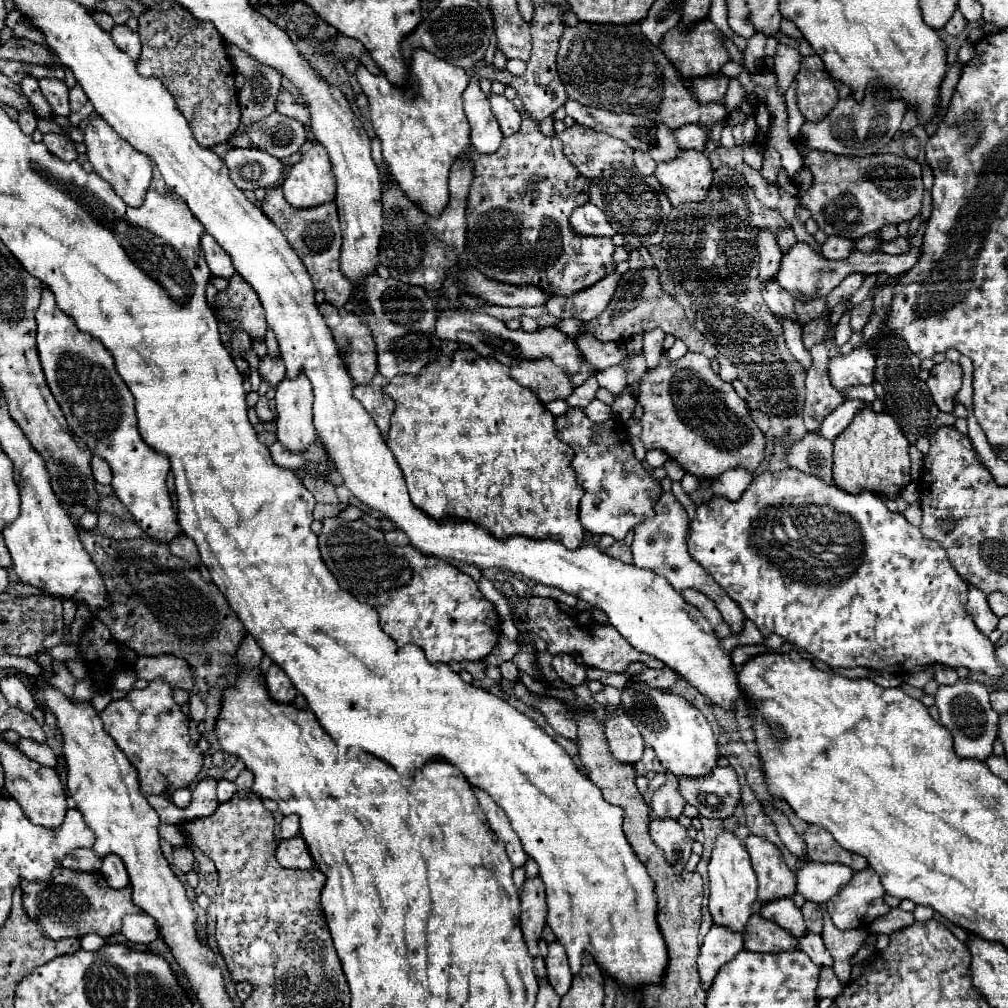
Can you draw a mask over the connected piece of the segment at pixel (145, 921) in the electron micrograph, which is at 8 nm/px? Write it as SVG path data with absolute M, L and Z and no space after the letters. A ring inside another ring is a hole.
M137 914L123 918L121 934L135 944L151 944L159 936L159 930L149 914Z

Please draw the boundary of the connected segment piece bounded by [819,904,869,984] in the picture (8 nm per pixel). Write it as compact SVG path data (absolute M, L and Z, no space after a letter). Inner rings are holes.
M819 904L821 916L823 916L823 932L821 938L825 942L825 948L829 950L829 954L833 956L835 964L835 976L845 984L851 976L851 966L849 966L849 958L861 948L863 940L867 938L867 930L865 928L857 928L857 930L839 930L835 924L831 924L831 916L827 912L825 904Z

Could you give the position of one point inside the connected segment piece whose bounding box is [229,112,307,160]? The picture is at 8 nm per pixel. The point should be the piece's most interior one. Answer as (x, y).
(279, 135)

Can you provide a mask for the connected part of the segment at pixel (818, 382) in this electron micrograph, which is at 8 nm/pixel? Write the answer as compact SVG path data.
M823 340L811 348L812 364L807 370L807 396L803 420L807 430L815 430L827 412L833 412L839 404L843 404L843 396L831 384L827 366L830 360L829 350L839 350L835 342Z

